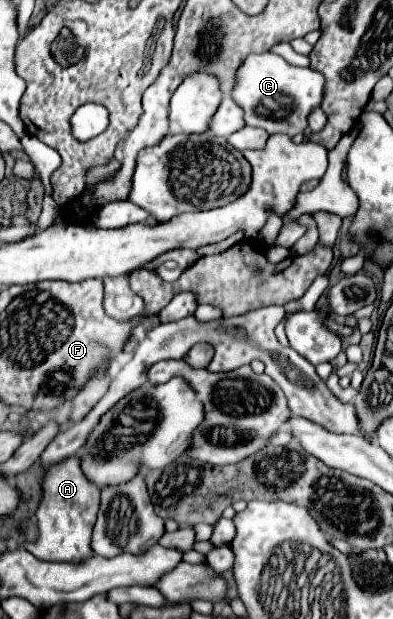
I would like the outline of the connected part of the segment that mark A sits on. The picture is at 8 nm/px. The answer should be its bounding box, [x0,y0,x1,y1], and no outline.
[25,457,99,561]

